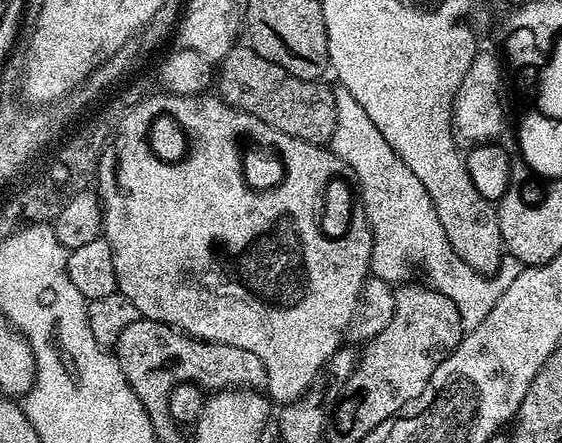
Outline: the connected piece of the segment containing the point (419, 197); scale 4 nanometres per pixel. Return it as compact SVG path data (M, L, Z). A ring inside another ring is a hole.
M340 85L333 87L335 97L335 133L329 138L328 146L345 162L346 168L357 178L359 189L359 207L363 210L363 218L369 223L373 232L373 248L369 270L375 278L392 285L401 285L410 278L409 266L414 263L425 274L424 282L434 287L443 297L450 299L459 309L462 328L468 329L479 325L491 309L495 309L495 301L503 297L507 285L519 277L523 264L514 255L505 253L501 257L501 268L496 275L480 275L455 249L451 249L451 241L447 241L447 233L443 233L443 225L439 221L439 213L435 213L435 205L431 197L427 197L427 189L423 189L423 181L403 165L399 153L387 145L383 133L375 129L371 117L363 110L363 105L347 93Z

